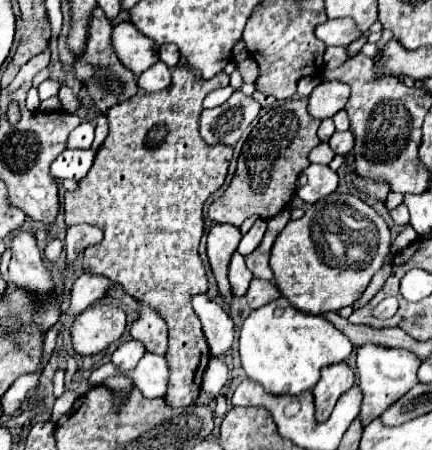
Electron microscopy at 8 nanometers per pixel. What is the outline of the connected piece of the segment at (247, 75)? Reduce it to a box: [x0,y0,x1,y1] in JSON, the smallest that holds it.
[236,58,258,82]

